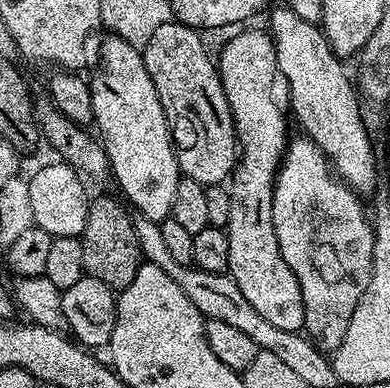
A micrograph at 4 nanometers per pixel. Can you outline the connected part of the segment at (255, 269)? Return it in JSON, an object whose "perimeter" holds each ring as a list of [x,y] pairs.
{"perimeter":[[[265,30],[242,31],[234,35],[216,55],[218,76],[228,97],[238,137],[240,154],[228,183],[232,217],[224,229],[230,248],[229,276],[244,293],[245,300],[261,317],[279,329],[301,332],[304,328],[304,301],[296,273],[284,261],[272,225],[272,193],[278,166],[286,154],[288,134],[282,107],[274,96],[274,79],[279,78],[273,38]]]}

